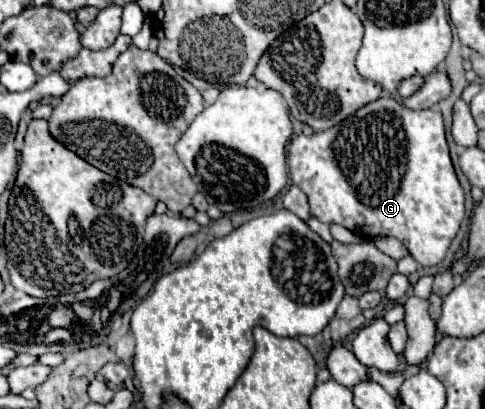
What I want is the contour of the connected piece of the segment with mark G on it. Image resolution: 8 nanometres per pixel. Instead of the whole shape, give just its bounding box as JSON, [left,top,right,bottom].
[288,97,464,267]

